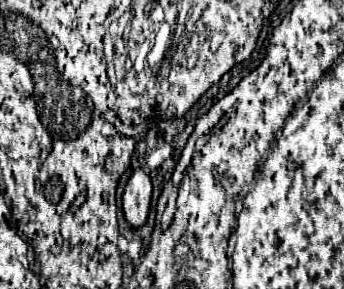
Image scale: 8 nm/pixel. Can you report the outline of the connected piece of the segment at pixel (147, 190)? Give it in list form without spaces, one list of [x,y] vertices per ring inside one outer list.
[[[134,170],[122,196],[122,210],[124,210],[126,222],[132,228],[142,228],[146,224],[150,202],[152,202],[150,176],[144,170]]]

